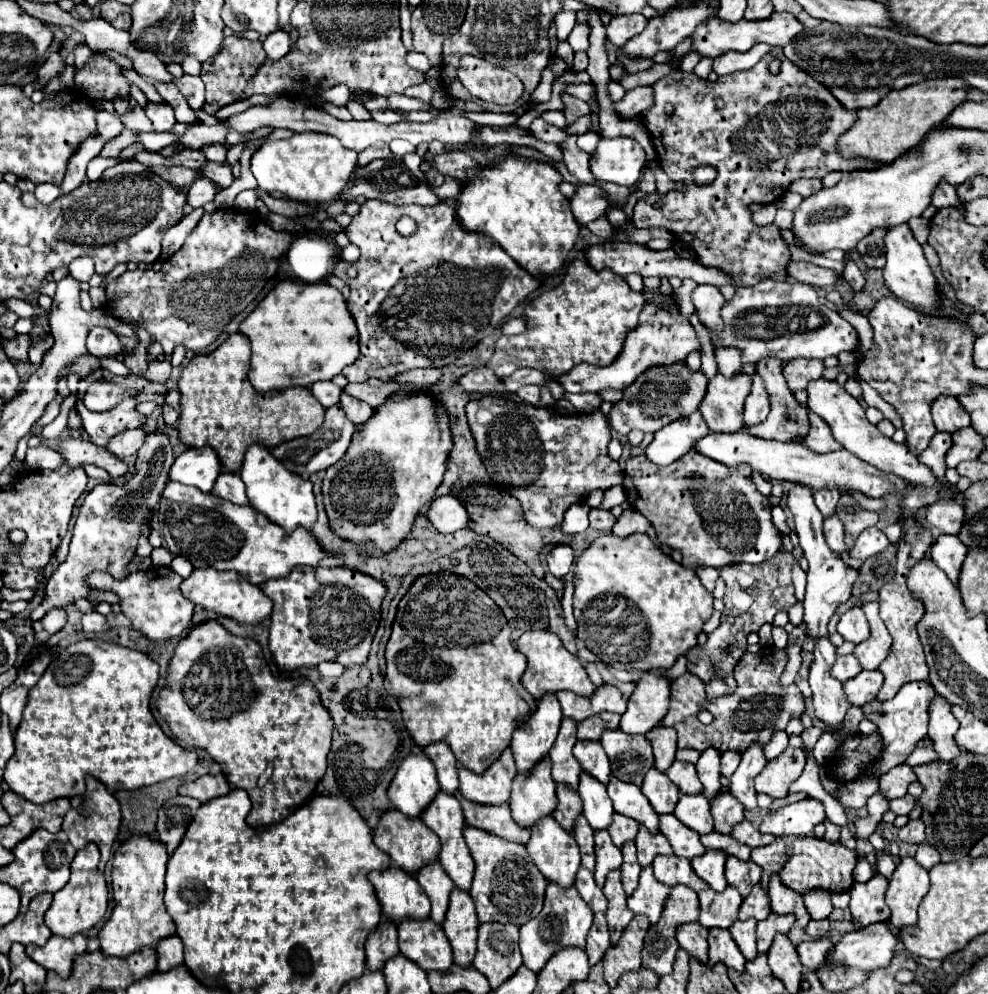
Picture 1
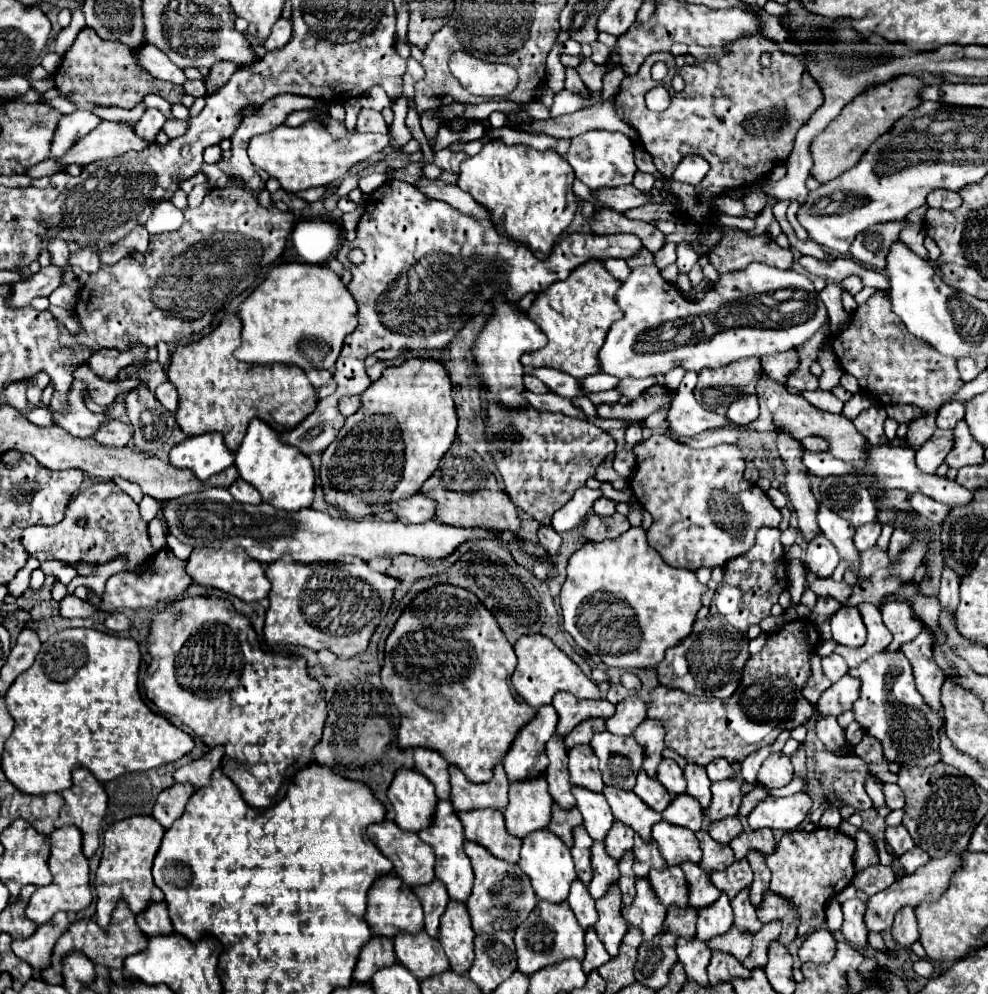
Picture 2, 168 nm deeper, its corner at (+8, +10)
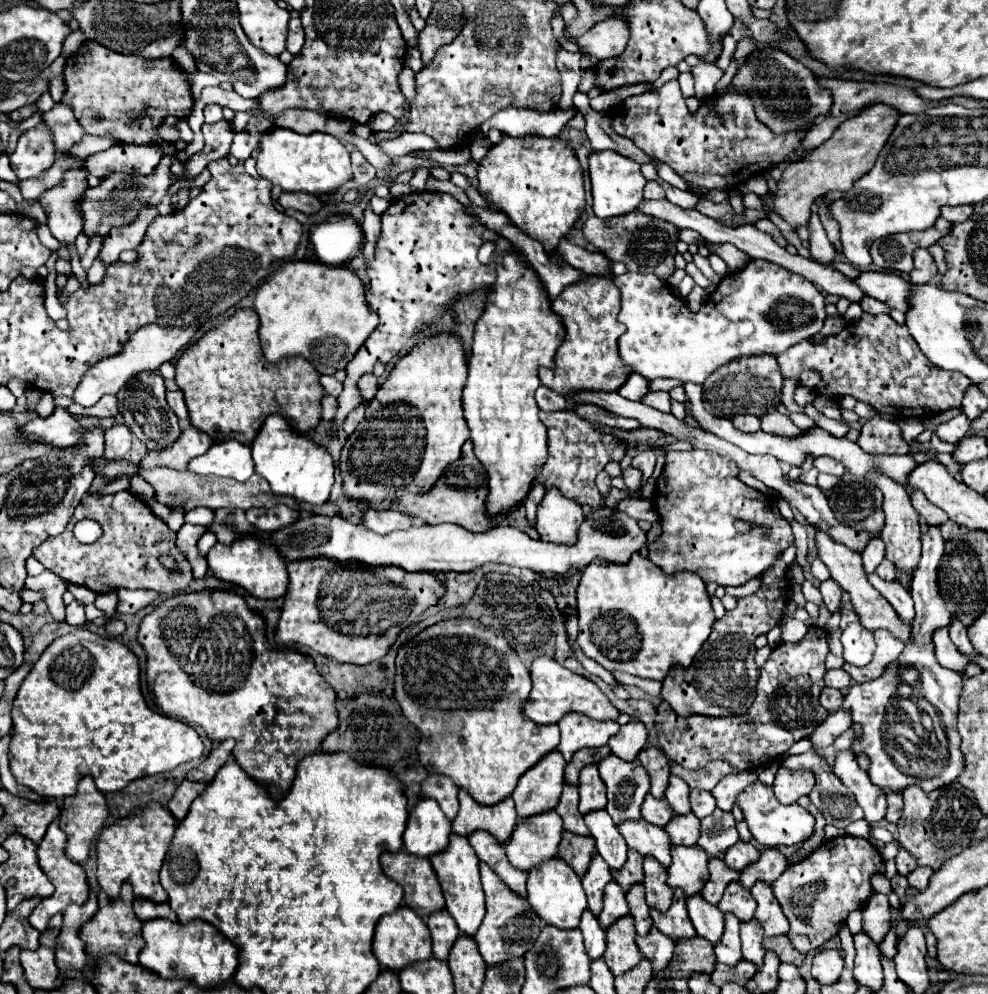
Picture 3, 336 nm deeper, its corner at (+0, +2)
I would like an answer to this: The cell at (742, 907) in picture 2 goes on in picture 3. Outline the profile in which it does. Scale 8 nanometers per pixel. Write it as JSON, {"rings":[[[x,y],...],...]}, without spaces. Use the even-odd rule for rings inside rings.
{"rings":[[[756,920],[742,922],[740,934],[742,934],[742,954],[744,954],[744,960],[754,962],[760,968],[762,966],[762,958],[766,954],[764,948],[762,948],[764,932],[760,930],[760,924]]]}

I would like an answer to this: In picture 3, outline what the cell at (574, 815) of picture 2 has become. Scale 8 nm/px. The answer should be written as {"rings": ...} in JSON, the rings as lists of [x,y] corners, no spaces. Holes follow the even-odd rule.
{"rings":[[[564,832],[560,842],[560,858],[564,858],[580,878],[588,870],[592,854],[596,854],[596,844],[592,842],[592,836],[584,838]]]}

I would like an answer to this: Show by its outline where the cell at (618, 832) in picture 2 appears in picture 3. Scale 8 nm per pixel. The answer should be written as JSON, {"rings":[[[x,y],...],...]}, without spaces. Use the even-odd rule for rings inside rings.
{"rings":[[[634,850],[628,852],[628,862],[624,864],[622,870],[614,870],[612,872],[614,880],[620,884],[620,888],[624,892],[628,892],[636,882],[644,880],[644,872],[642,872],[642,856],[636,854]]]}

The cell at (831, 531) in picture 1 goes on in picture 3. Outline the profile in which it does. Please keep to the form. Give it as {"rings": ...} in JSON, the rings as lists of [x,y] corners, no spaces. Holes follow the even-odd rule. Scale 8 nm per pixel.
{"rings":[[[826,580],[820,586],[824,604],[830,612],[840,612],[840,602],[842,602],[842,588],[834,580]]]}

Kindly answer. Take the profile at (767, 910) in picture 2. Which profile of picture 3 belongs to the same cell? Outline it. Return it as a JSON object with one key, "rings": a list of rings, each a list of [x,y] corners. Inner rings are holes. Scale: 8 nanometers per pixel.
{"rings":[[[776,936],[776,938],[764,938],[764,950],[772,950],[778,954],[778,958],[782,962],[788,962],[788,964],[794,964],[794,966],[802,966],[804,962],[804,954],[792,950],[792,944],[788,942],[786,936]]]}

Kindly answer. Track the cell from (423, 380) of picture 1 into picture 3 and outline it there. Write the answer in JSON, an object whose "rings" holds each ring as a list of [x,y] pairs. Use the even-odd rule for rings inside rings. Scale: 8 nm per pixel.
{"rings":[[[364,374],[360,378],[360,382],[358,382],[358,390],[360,390],[362,398],[366,402],[370,402],[374,398],[374,394],[378,392],[378,380],[376,380],[376,376],[374,374]]]}

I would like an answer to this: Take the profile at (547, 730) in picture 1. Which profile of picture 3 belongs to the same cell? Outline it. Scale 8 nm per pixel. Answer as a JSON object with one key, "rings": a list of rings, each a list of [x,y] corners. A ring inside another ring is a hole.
{"rings":[[[552,750],[542,762],[522,774],[512,792],[520,820],[556,808],[564,786],[564,766],[566,762],[562,754]]]}

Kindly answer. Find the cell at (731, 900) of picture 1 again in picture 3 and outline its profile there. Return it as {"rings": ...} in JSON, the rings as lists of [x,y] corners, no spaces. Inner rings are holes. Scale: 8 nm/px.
{"rings":[[[726,914],[724,918],[724,936],[722,942],[714,948],[718,962],[726,966],[736,966],[736,962],[742,960],[740,954],[740,920],[734,914]]]}

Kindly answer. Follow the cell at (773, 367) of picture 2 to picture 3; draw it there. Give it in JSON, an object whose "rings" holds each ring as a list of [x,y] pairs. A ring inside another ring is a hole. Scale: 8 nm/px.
{"rings":[[[862,314],[862,318],[848,328],[844,328],[844,332],[840,330],[840,334],[832,334],[828,338],[824,338],[822,344],[812,342],[812,338],[788,348],[784,354],[778,356],[778,364],[782,370],[784,378],[794,378],[798,380],[800,372],[804,370],[818,370],[822,380],[816,386],[816,394],[826,396],[826,398],[844,398],[844,396],[852,396],[860,402],[870,404],[876,412],[880,414],[890,414],[894,418],[910,418],[910,416],[928,416],[928,414],[938,414],[944,410],[952,410],[952,408],[960,408],[962,406],[962,398],[966,388],[972,384],[968,382],[968,378],[964,374],[958,372],[944,372],[936,366],[932,366],[932,362],[928,362],[928,358],[920,352],[920,348],[916,346],[916,340],[912,338],[912,334],[908,334],[906,326],[896,324],[888,314]]]}

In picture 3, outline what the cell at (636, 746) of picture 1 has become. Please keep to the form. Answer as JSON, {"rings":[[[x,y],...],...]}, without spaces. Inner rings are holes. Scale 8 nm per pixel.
{"rings":[[[610,754],[598,764],[600,776],[608,788],[606,812],[612,816],[614,824],[626,820],[640,820],[640,806],[650,790],[648,772],[640,762],[624,762]]]}

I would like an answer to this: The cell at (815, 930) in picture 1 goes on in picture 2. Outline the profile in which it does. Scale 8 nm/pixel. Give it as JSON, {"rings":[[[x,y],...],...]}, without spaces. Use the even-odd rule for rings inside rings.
{"rings":[[[816,828],[812,832],[792,830],[782,836],[776,850],[766,856],[772,872],[770,890],[792,900],[800,912],[798,934],[810,934],[824,924],[824,908],[830,898],[842,892],[854,878],[854,840],[840,830]]]}

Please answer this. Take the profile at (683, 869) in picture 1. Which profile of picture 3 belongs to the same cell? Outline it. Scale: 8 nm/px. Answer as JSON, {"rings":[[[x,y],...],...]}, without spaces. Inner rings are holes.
{"rings":[[[674,890],[674,902],[668,912],[664,912],[664,914],[658,914],[656,910],[652,910],[652,912],[654,912],[652,914],[654,926],[662,934],[672,938],[674,942],[696,936],[696,930],[694,930],[694,926],[688,918],[688,912],[686,912],[686,898],[684,898],[682,890]]]}

